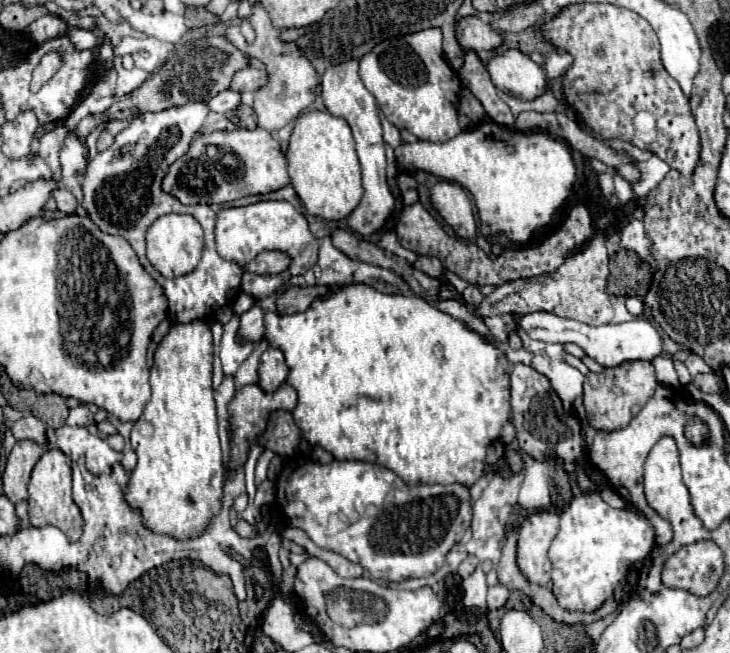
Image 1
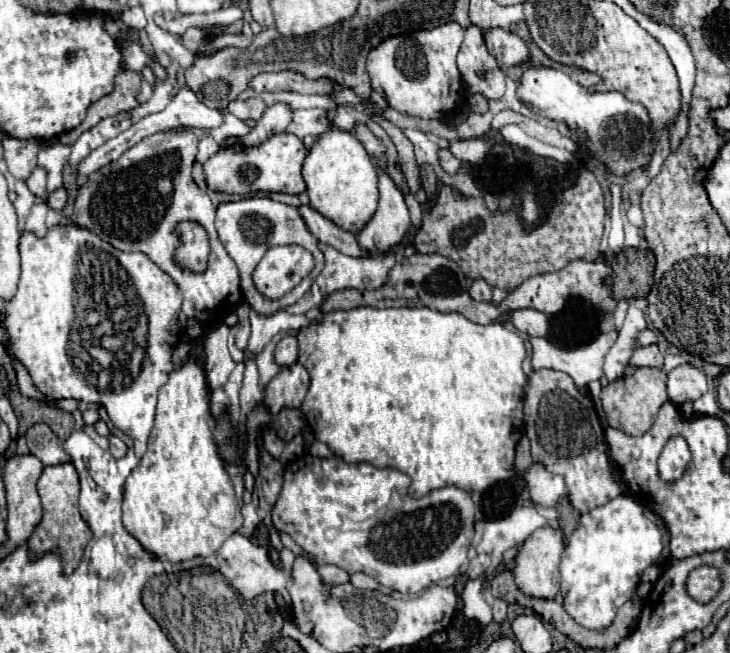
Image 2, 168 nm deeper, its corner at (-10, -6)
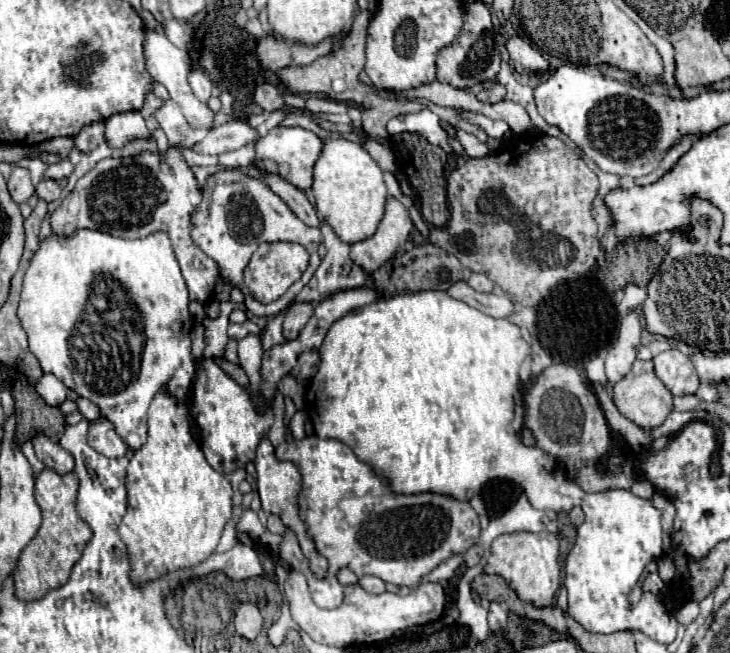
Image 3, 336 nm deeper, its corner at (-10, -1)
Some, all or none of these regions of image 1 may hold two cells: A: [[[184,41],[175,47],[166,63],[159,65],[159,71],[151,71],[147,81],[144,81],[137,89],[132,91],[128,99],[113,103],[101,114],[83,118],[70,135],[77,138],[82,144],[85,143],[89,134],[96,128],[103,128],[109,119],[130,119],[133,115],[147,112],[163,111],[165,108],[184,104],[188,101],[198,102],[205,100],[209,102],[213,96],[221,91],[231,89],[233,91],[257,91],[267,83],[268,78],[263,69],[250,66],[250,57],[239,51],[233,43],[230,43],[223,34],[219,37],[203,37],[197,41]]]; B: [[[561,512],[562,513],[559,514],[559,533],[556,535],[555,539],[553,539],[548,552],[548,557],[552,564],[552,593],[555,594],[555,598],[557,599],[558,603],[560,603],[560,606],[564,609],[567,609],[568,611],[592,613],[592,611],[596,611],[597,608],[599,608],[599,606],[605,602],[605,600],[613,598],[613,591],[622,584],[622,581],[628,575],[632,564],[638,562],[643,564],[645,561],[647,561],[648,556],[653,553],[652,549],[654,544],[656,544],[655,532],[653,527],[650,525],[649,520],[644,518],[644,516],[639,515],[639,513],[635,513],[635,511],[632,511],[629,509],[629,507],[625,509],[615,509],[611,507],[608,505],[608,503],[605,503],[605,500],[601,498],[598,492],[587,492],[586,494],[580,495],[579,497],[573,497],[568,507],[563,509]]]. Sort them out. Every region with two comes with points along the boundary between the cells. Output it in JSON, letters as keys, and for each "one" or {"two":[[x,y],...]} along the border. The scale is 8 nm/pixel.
{"A":{"two":[[249,66],[245,65],[232,75],[229,83],[230,88]]},"B":"one"}

